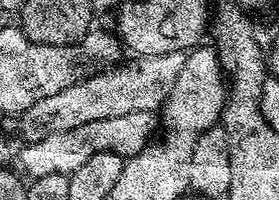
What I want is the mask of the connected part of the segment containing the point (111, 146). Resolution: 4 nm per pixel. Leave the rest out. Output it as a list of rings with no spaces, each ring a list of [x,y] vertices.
[[[152,113],[114,115],[114,119],[100,119],[98,123],[86,123],[70,131],[49,131],[37,136],[37,141],[30,142],[21,153],[19,150],[19,172],[32,181],[43,179],[46,175],[62,175],[69,178],[74,171],[85,166],[99,153],[113,153],[125,159],[137,157],[153,140],[152,132],[155,131],[156,125],[158,129],[157,118],[156,121],[154,118]]]

